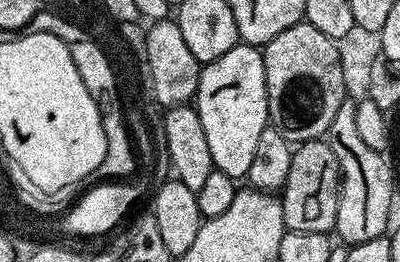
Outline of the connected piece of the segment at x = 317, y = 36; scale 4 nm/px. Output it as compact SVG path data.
M303 19L267 43L262 49L262 58L272 125L289 143L319 140L348 97L338 42L328 39L328 35L316 31L316 27Z

